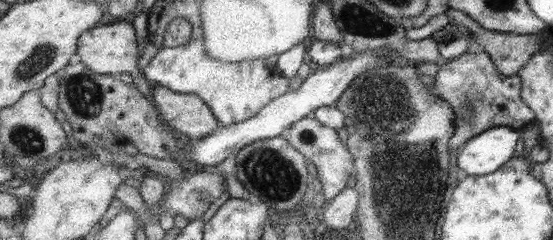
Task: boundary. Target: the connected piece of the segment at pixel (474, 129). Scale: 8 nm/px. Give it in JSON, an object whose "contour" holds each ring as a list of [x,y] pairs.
{"contour":[[[464,53],[463,56],[444,62],[434,77],[433,92],[448,102],[456,122],[456,137],[452,149],[462,147],[471,137],[496,126],[523,128],[535,119],[535,113],[522,100],[522,86],[517,75],[506,77],[495,68],[488,53]]]}

